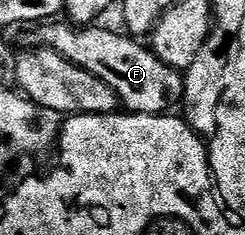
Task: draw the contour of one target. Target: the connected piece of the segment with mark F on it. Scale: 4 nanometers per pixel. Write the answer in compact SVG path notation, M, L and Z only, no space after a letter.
M56 20L39 27L40 38L47 49L58 52L78 68L98 76L116 93L125 111L134 114L167 114L179 107L183 100L184 75L170 68L143 41L127 33L115 34L112 30L103 30L100 24L87 28Z

